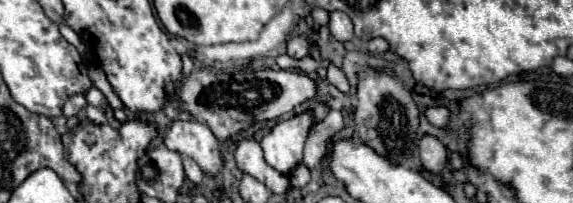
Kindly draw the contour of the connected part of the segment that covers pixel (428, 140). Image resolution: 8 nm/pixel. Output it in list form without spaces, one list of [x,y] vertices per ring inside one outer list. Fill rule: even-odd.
[[[424,136],[420,140],[420,158],[422,158],[422,166],[432,174],[440,174],[448,166],[446,148],[434,136]]]

